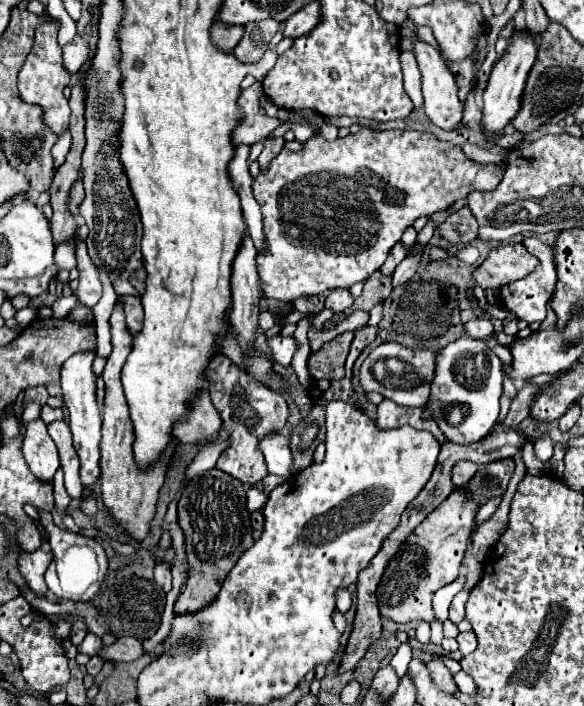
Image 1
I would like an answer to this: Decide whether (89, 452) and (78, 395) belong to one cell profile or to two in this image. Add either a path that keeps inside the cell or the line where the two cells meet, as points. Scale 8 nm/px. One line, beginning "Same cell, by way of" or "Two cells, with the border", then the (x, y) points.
Same cell, by way of (91, 450), (78, 430)

